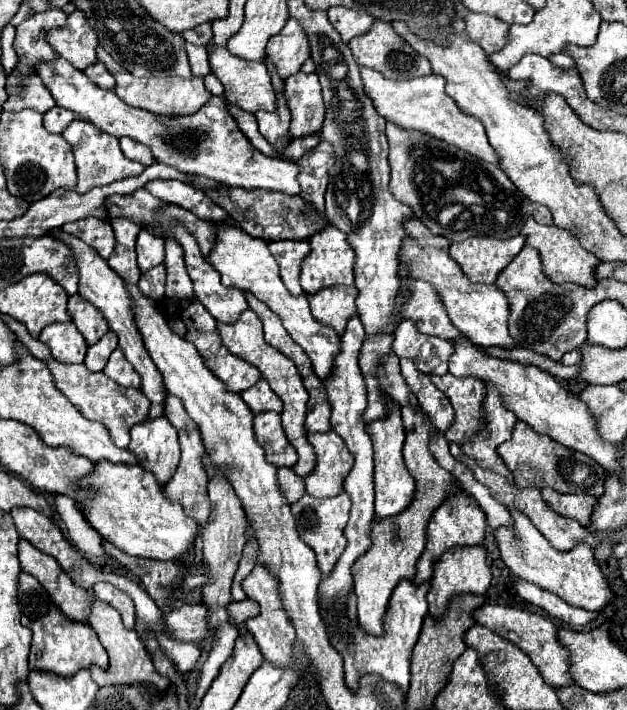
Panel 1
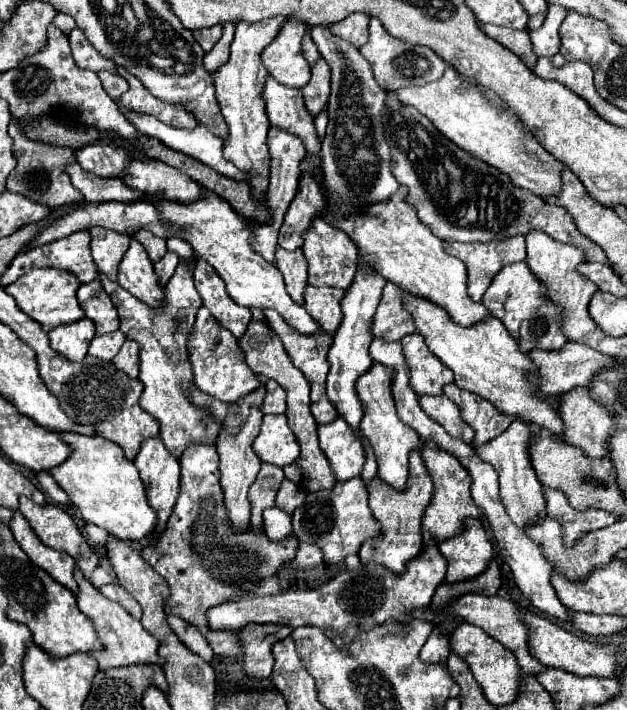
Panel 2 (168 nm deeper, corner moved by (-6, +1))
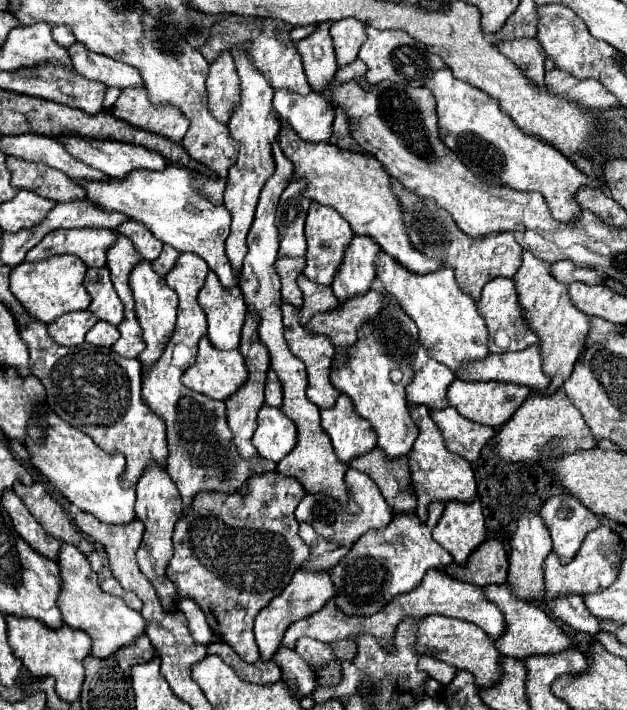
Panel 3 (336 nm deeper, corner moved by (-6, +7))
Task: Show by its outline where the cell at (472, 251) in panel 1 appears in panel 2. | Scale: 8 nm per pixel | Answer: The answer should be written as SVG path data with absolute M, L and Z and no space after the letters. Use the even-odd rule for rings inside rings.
M512 236L500 242L480 242L480 244L460 244L448 242L446 252L460 258L466 264L470 288L468 294L472 300L480 300L492 278L512 262L522 262L526 258L524 236Z

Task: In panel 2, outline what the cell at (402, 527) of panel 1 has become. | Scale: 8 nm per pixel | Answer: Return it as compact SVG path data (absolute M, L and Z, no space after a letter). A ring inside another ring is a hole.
M414 448L410 452L410 478L408 480L410 480L410 484L408 484L406 492L390 490L390 486L382 484L378 478L374 478L374 482L370 482L370 486L368 486L370 510L372 510L376 522L380 524L380 534L376 534L374 538L368 538L362 544L362 548L358 552L362 564L376 562L394 574L402 574L406 570L408 562L414 560L422 552L422 530L420 530L420 526L422 526L424 510L428 508L432 494L434 494L434 482L426 470L420 448Z

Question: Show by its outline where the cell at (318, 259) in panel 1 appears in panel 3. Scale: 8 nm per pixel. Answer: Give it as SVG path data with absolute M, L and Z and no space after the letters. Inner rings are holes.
M312 202L308 218L306 218L306 240L308 240L308 252L306 252L306 268L304 274L316 282L316 284L332 284L334 274L344 258L344 250L352 240L352 228L350 224L330 206L322 206L318 202Z

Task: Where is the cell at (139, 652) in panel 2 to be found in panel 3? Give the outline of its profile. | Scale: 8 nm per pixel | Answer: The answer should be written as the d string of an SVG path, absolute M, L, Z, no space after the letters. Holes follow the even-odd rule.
M62 544L56 560L62 576L62 592L58 596L58 606L62 612L62 618L68 626L84 630L92 638L92 654L96 658L108 658L118 648L130 644L138 636L146 632L146 622L140 616L140 612L126 608L126 604L112 596L104 594L98 586L96 572L90 568L86 556L72 544Z

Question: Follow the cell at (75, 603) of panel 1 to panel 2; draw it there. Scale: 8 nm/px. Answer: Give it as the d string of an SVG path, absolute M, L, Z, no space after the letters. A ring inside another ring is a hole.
M20 512L14 514L14 520L10 522L10 530L16 538L16 542L20 544L20 548L28 554L28 558L42 570L46 570L58 584L62 584L64 588L68 588L72 594L78 594L78 586L74 580L74 560L72 556L68 556L66 552L58 552L52 550L48 546L44 546L34 530L30 528L30 524L24 520L24 516Z

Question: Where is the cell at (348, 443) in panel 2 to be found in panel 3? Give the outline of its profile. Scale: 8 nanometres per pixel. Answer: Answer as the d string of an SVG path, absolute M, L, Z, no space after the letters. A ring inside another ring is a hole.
M340 394L330 410L320 410L320 418L338 458L346 464L376 446L376 436L370 422L362 420L362 416L354 412L354 404L350 404L346 394Z

